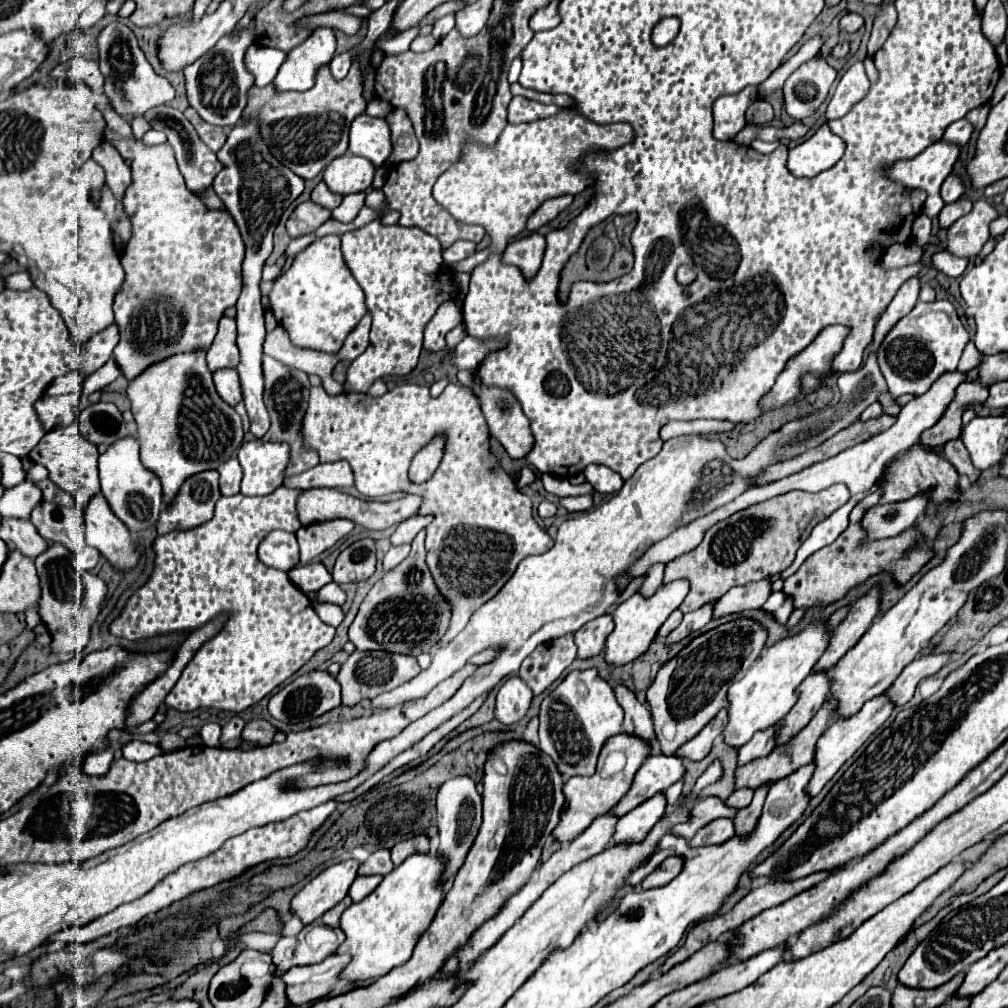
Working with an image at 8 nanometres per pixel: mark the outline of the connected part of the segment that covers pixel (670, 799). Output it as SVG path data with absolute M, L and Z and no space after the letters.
M677 781L675 785L671 785L669 789L665 789L665 799L667 799L667 809L673 809L681 797L681 789L683 789L683 781Z

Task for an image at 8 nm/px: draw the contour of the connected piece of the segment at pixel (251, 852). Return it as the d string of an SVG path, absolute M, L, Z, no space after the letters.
M327 801L323 805L317 805L309 811L301 811L297 813L295 817L289 817L285 821L277 821L277 823L269 823L269 825L263 825L263 827L255 827L243 835L237 835L237 837L231 837L223 843L221 849L217 849L215 853L199 859L199 861L193 861L193 863L187 863L183 867L179 867L175 873L167 875L165 879L159 881L159 885L155 885L147 895L131 901L131 903L125 903L121 905L119 909L91 921L89 925L81 927L79 929L79 939L81 943L89 943L101 935L107 935L111 931L117 931L121 927L131 927L131 925L137 925L143 917L147 915L155 915L157 911L161 909L167 909L171 903L175 901L181 901L197 891L203 891L203 889L209 889L209 887L215 887L217 883L223 883L223 881L231 881L239 875L243 875L247 869L259 865L259 863L265 863L265 861L273 861L273 859L287 859L287 857L293 857L297 855L299 851L303 851L311 839L311 835L327 821L327 817L335 811L337 803L335 801Z

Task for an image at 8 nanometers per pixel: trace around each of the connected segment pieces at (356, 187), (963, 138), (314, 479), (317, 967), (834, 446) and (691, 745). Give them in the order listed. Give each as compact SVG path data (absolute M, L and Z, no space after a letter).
M345 153L333 159L323 171L323 179L327 187L341 195L367 191L373 183L373 175L375 175L373 163L353 153Z
M959 119L959 121L949 125L949 129L945 131L943 139L951 141L951 143L957 143L957 145L965 145L969 141L971 133L973 133L973 125L967 119Z
M335 461L335 463L319 463L303 473L289 475L283 481L285 487L291 489L311 488L346 488L353 485L353 473L347 461Z
M331 955L321 963L305 965L285 973L283 981L289 1005L305 1005L325 997L349 961L349 955Z
M879 415L875 419L869 421L855 421L853 425L841 429L837 435L833 435L831 439L827 439L825 443L821 443L815 449L809 449L793 459L787 459L783 463L775 463L769 465L767 469L761 469L761 473L753 479L753 485L767 485L773 481L779 481L783 477L789 477L793 473L799 473L815 463L821 463L829 457L835 457L839 451L857 445L859 441L865 441L867 437L873 437L885 429L889 429L895 423L895 417L887 417L887 415Z
M723 709L709 721L709 725L705 729L699 731L699 735L695 735L691 741L687 741L685 745L681 745L677 749L677 757L681 759L691 759L691 761L701 761L709 751L711 751L711 743L713 739L723 731L723 725L727 723L727 713L723 713Z

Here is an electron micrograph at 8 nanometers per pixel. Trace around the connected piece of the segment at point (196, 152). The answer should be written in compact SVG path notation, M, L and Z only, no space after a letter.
M169 105L165 107L159 107L159 109L149 109L149 113L145 115L145 119L153 125L153 129L159 129L167 135L167 141L171 143L171 147L175 149L175 157L177 157L177 163L179 163L179 171L181 175L185 177L185 185L191 193L195 195L201 195L205 193L211 185L213 185L213 179L215 175L221 171L221 163L217 159L217 155L199 139L197 131L193 129L193 125L185 119L185 115Z

